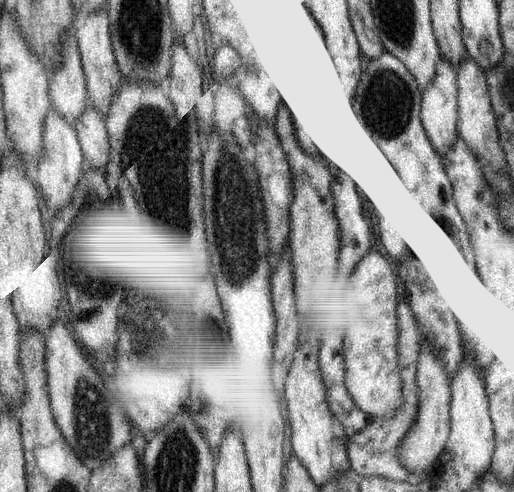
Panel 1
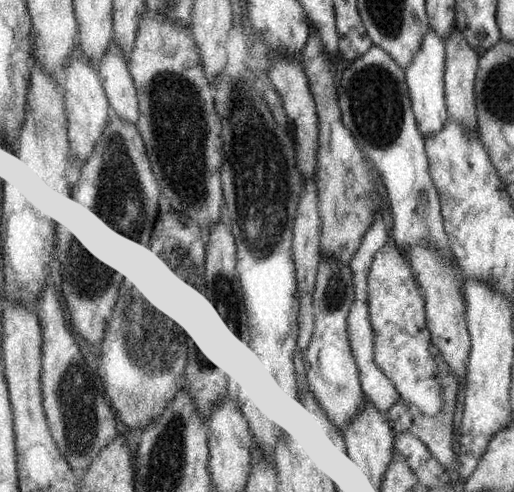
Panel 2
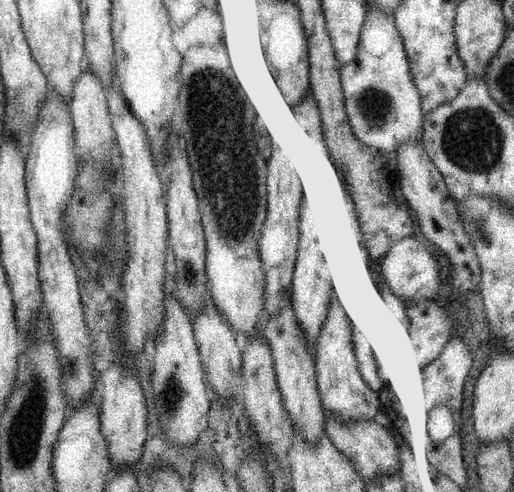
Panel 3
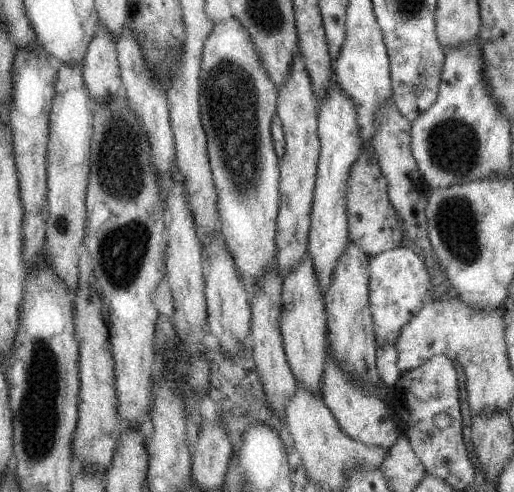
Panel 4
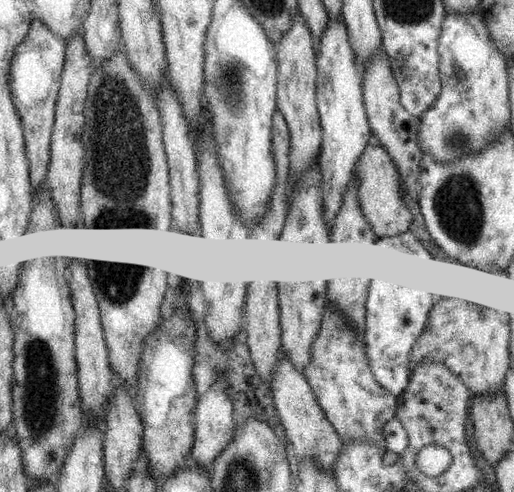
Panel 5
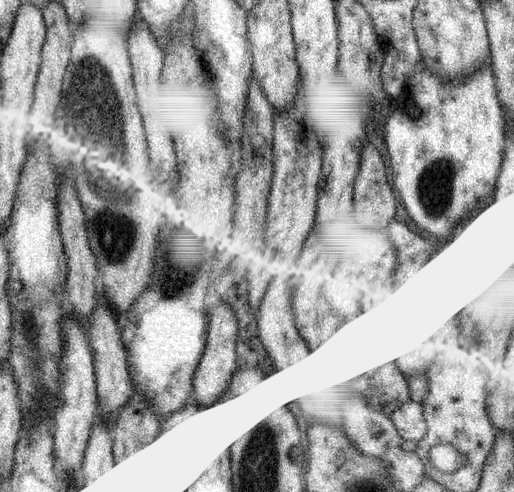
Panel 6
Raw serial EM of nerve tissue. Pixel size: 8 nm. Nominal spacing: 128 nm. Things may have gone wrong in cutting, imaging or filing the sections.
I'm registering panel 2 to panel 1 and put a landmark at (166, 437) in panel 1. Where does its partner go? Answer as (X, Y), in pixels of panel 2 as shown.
(152, 453)

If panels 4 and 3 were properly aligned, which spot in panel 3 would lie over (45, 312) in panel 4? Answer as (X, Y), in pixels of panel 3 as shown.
(39, 314)

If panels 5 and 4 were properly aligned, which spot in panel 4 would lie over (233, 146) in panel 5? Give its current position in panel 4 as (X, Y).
(232, 158)

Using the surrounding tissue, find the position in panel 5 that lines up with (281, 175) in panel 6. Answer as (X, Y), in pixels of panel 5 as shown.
(296, 180)

